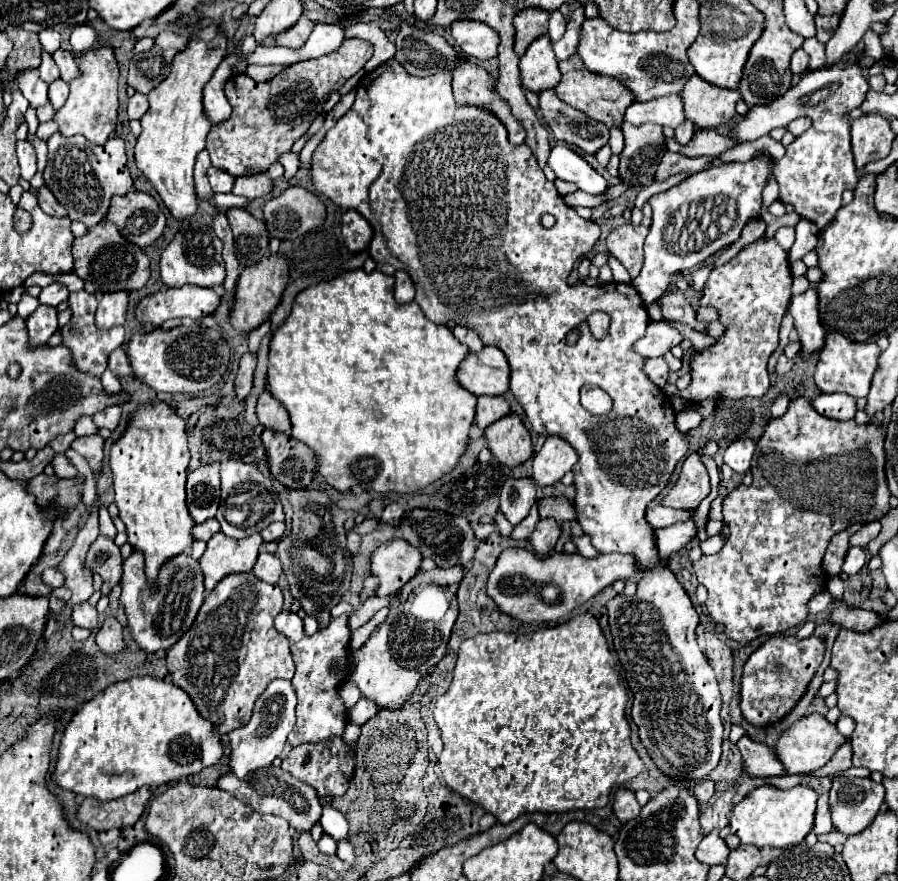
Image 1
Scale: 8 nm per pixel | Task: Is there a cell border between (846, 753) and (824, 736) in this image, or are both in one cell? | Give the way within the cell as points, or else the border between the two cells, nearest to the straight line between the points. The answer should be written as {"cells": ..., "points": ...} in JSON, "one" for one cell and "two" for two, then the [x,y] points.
{"cells":"two","points":[[806,773],[813,772],[814,770],[817,770],[818,768],[825,766],[834,757],[834,754],[848,741]]}

